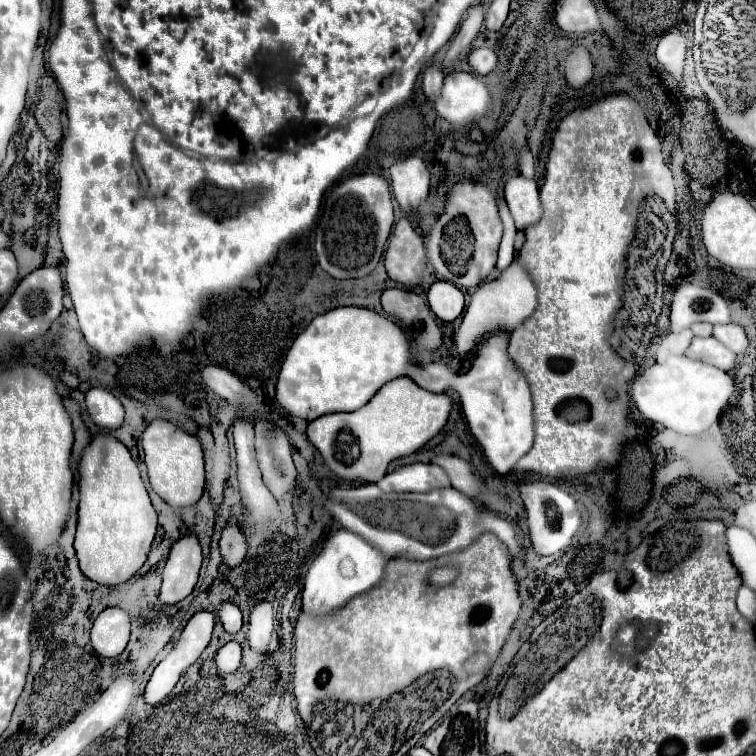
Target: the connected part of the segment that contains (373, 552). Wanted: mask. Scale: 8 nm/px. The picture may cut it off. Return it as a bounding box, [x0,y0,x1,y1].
[302,530,388,616]

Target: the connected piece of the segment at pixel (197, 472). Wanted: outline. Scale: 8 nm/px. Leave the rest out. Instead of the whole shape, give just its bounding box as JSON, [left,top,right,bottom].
[142,418,204,508]

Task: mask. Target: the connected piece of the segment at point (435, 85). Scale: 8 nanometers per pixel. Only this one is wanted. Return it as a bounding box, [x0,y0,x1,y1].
[422,66,444,100]

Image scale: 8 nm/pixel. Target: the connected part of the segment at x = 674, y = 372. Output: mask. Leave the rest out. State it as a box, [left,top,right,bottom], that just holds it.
[630,356,734,434]

